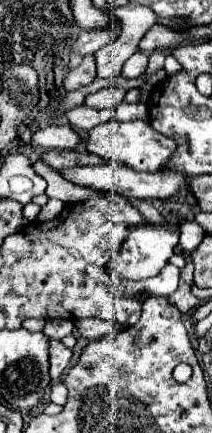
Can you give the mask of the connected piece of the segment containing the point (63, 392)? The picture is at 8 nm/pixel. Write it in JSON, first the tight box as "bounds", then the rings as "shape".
{"bounds":[50,383,68,405],"shape":[[[63,383],[55,384],[51,388],[50,399],[53,403],[64,405],[67,402],[68,391]]]}

